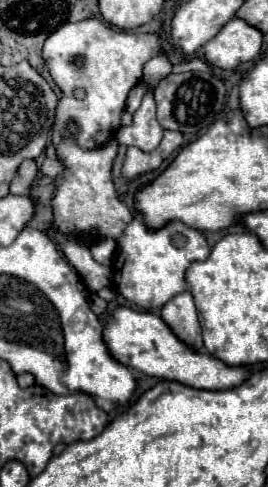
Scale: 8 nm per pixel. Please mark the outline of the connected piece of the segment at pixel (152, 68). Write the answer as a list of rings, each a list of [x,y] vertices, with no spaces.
[[[157,54],[157,56],[153,56],[145,64],[145,68],[143,68],[143,80],[145,82],[157,82],[157,80],[169,76],[171,70],[173,70],[173,64],[171,64],[169,56],[167,54]]]

